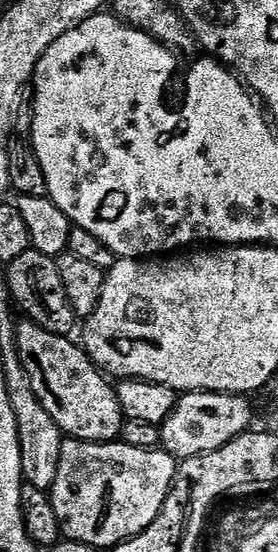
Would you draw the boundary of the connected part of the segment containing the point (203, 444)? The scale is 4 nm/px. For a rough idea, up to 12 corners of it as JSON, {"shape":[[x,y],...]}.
{"shape":[[184,392],[161,426],[176,459],[252,428],[250,400]]}

